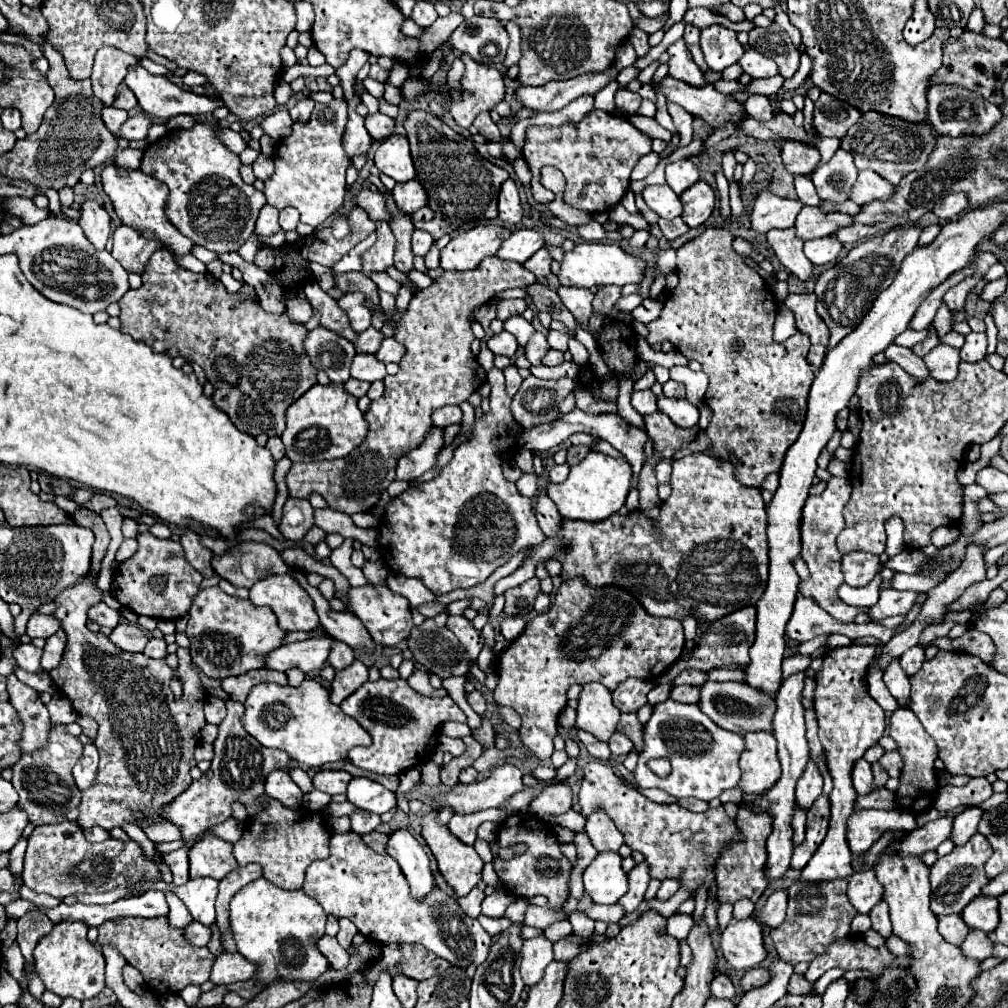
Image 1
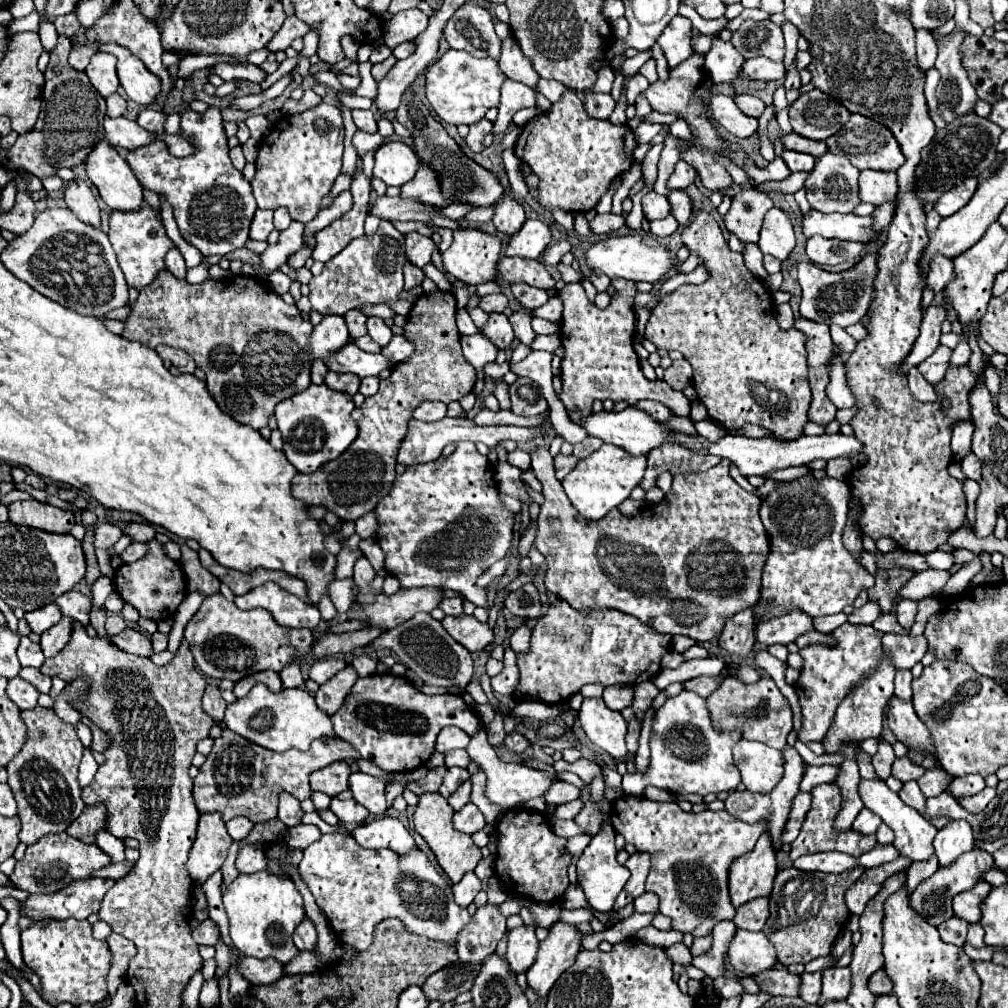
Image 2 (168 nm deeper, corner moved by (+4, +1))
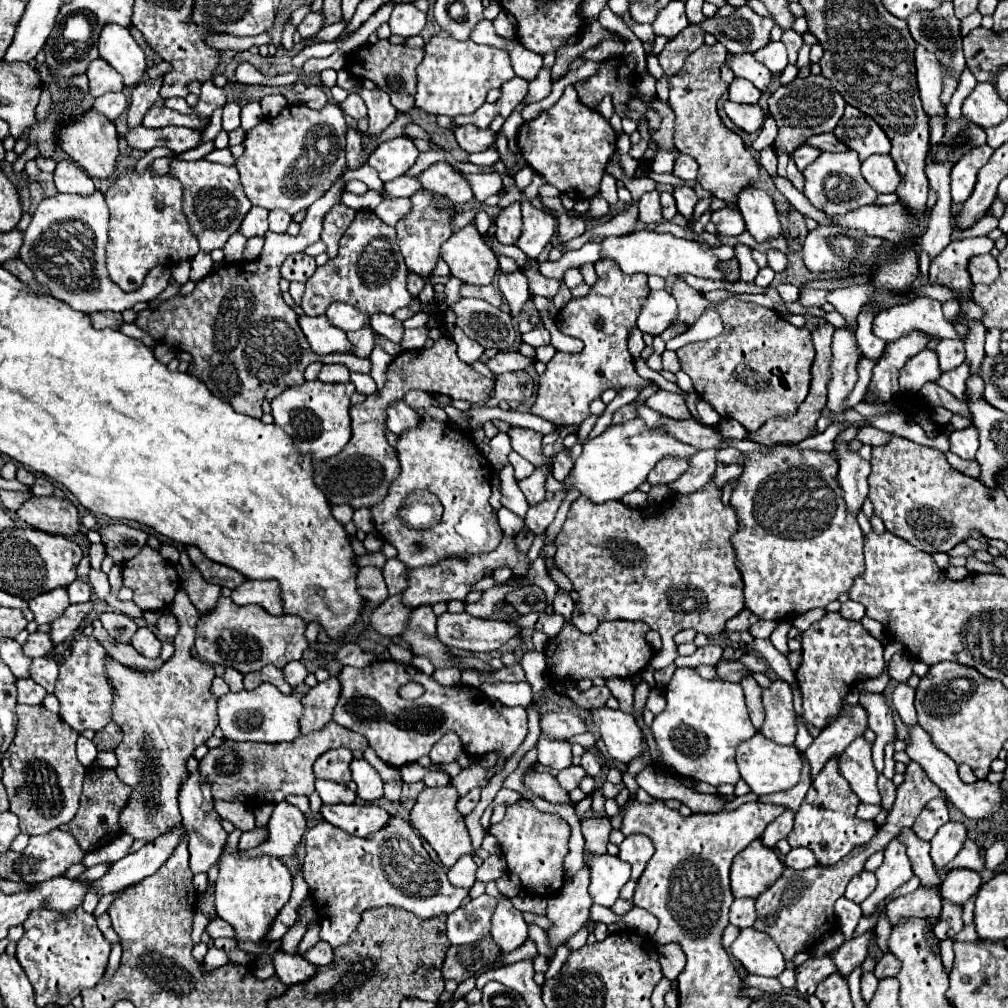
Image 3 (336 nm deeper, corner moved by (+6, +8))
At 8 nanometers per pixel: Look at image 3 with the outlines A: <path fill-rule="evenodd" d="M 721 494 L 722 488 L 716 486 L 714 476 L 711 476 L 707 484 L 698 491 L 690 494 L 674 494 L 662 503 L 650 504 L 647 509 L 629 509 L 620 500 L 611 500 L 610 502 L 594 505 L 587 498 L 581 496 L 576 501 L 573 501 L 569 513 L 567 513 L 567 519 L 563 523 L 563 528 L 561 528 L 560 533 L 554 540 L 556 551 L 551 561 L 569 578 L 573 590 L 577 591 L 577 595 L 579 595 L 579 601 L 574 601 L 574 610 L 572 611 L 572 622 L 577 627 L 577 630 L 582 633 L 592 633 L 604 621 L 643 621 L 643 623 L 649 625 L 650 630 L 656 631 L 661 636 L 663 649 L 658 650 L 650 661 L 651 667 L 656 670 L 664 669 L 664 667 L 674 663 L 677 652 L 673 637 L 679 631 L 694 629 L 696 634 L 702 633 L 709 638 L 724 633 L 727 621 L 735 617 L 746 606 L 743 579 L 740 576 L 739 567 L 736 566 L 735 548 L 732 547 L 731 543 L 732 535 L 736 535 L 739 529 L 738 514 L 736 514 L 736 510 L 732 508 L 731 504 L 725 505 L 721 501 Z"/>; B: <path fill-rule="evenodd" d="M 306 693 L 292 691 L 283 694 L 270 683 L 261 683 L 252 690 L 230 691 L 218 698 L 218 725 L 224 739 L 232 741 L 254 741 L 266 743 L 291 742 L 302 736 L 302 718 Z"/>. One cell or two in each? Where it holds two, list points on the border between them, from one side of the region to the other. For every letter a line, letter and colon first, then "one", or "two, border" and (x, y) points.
A: one
B: one

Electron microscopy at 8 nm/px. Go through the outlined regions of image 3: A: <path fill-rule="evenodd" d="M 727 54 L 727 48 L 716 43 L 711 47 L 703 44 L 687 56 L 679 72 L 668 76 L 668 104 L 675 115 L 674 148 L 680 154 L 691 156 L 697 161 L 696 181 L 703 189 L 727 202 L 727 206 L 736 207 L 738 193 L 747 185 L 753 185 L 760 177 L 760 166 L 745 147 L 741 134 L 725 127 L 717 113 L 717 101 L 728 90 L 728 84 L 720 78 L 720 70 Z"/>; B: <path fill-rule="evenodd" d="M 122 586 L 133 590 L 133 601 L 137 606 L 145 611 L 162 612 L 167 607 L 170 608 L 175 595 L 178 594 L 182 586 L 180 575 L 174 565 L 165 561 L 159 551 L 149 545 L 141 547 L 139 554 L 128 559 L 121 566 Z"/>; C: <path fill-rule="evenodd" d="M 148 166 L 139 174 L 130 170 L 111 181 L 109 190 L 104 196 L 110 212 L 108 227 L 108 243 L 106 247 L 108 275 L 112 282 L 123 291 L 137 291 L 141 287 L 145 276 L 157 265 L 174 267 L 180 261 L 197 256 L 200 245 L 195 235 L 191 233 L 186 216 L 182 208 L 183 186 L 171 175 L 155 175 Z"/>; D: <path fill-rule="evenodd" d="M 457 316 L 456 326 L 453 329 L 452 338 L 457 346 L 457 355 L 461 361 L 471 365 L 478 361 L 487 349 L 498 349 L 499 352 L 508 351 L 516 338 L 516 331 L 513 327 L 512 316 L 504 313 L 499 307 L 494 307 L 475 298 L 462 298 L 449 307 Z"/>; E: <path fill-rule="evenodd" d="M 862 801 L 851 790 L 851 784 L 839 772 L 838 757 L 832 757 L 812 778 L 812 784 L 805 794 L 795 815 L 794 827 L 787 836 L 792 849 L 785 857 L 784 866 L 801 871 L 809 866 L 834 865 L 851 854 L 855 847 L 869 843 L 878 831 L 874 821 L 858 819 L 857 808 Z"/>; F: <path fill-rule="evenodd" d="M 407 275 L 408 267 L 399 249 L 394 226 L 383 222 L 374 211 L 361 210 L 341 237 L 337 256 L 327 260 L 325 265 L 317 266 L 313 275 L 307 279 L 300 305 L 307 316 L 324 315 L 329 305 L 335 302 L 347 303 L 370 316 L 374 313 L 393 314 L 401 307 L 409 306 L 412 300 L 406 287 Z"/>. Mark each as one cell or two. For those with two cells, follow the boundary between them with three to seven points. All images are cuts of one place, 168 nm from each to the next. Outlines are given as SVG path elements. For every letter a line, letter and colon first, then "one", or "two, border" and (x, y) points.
A: one
B: one
C: one
D: two, border (456, 326), (460, 327), (467, 335), (485, 348)
E: two, border (792, 848), (807, 846), (814, 854), (818, 863)
F: one

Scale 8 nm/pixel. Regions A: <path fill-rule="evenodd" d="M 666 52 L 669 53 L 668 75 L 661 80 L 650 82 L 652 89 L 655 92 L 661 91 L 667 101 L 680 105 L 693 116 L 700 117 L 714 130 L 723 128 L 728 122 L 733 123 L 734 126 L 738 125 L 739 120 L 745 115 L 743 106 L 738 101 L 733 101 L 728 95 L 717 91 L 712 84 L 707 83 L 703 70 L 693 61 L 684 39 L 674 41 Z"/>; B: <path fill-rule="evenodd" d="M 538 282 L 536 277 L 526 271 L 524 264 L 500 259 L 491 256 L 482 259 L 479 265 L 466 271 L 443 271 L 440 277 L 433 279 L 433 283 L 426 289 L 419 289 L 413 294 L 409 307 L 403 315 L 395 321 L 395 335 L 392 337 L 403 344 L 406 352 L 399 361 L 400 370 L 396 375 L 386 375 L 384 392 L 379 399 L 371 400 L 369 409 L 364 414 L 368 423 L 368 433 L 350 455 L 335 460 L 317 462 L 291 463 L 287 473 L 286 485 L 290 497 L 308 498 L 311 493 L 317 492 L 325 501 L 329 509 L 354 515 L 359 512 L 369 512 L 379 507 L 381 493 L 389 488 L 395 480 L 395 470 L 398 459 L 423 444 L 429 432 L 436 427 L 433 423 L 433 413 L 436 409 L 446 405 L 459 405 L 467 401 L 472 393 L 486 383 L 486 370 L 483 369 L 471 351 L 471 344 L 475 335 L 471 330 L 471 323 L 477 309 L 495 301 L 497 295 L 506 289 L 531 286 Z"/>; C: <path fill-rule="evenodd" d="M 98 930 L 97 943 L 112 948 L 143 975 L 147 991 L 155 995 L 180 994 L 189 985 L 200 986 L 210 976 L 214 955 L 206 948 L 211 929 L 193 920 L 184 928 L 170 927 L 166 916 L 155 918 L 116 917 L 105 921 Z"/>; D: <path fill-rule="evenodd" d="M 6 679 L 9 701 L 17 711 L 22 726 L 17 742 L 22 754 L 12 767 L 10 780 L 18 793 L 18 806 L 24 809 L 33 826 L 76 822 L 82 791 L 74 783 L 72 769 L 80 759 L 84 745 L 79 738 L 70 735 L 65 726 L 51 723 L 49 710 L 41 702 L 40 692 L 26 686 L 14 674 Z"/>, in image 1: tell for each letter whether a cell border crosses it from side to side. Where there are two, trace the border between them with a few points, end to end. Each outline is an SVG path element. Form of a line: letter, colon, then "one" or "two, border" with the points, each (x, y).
A: two, border (668, 75), (670, 74), (681, 81), (697, 87), (707, 84)
B: one
C: two, border (184, 928), (183, 938), (187, 942), (194, 946), (205, 948)
D: two, border (53, 725), (48, 733), (45, 746), (31, 753), (22, 754)

